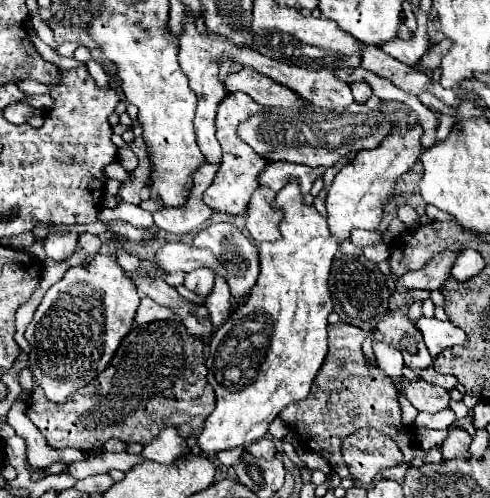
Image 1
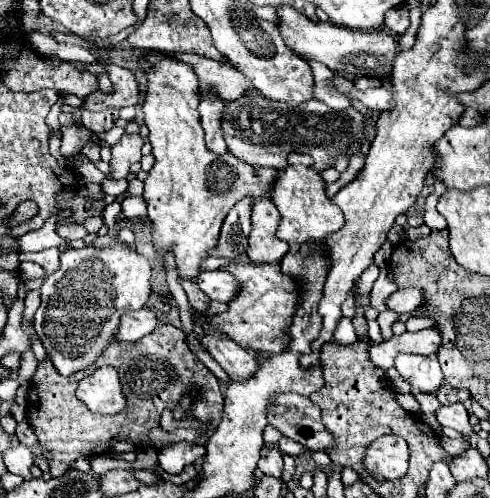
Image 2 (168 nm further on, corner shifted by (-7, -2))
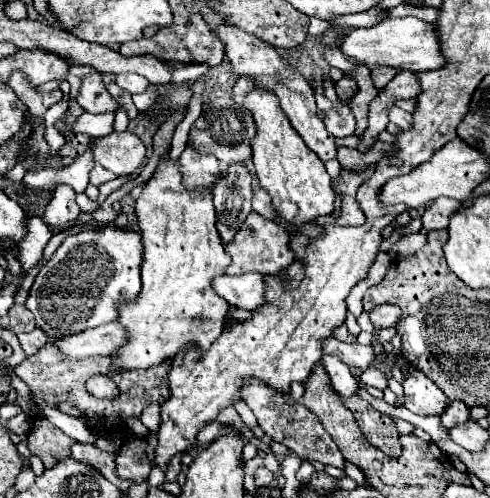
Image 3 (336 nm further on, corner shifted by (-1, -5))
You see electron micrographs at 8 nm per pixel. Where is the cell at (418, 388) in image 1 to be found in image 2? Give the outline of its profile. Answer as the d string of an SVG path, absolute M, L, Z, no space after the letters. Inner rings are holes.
M452 403L452 407L440 407L436 417L438 417L442 427L450 427L450 429L462 433L464 437L470 437L474 433L474 429L468 421L470 419L468 411L464 409L462 403Z

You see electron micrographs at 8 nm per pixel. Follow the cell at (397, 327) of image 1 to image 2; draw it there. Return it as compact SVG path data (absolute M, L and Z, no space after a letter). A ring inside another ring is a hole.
M398 355L396 369L420 393L436 393L438 387L442 385L442 379L444 379L436 357Z

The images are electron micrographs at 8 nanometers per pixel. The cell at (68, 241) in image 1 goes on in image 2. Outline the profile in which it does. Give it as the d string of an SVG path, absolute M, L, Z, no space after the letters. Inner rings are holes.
M68 223L68 225L56 225L56 233L70 241L80 241L86 237L86 229L80 223Z

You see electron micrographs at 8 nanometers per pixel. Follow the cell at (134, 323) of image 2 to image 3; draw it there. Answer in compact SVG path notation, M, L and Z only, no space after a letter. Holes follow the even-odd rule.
M110 322L92 330L84 330L80 334L64 336L56 340L56 346L74 360L86 356L112 356L118 346L126 342L126 330L122 330L120 322Z

